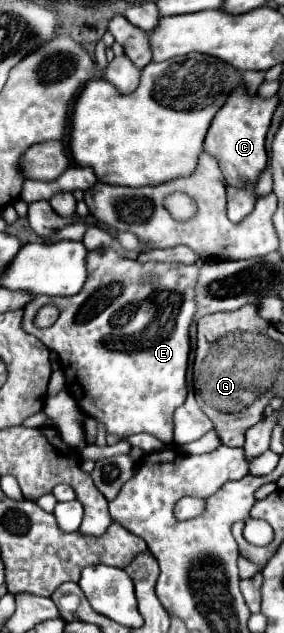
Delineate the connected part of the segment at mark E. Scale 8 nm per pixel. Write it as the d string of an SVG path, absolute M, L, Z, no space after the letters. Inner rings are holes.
M97 248L93 252L89 252L89 280L85 282L85 288L75 294L75 296L37 296L37 300L31 300L27 306L25 306L25 314L23 314L23 330L33 334L35 338L39 338L49 350L57 352L59 354L59 360L61 360L61 366L63 366L63 372L65 372L65 378L67 378L67 390L73 394L73 398L77 400L79 408L91 416L91 418L97 418L105 424L107 432L109 434L115 434L115 436L131 436L131 434L139 434L139 432L147 432L147 434L153 434L155 438L159 438L161 442L169 444L173 442L173 412L175 408L179 408L183 402L185 402L185 396L187 396L187 384L185 384L185 374L187 374L187 362L189 362L189 326L191 326L191 318L197 310L197 304L195 304L195 282L197 282L197 272L199 268L193 264L193 266L185 266L185 264L167 264L167 262L137 262L137 260L129 260L129 258L121 258L113 248ZM45 304L55 304L61 314L59 314L59 320L51 326L51 328L45 328L45 330L39 330L35 328L33 324L33 318L35 318L35 312L45 306Z

